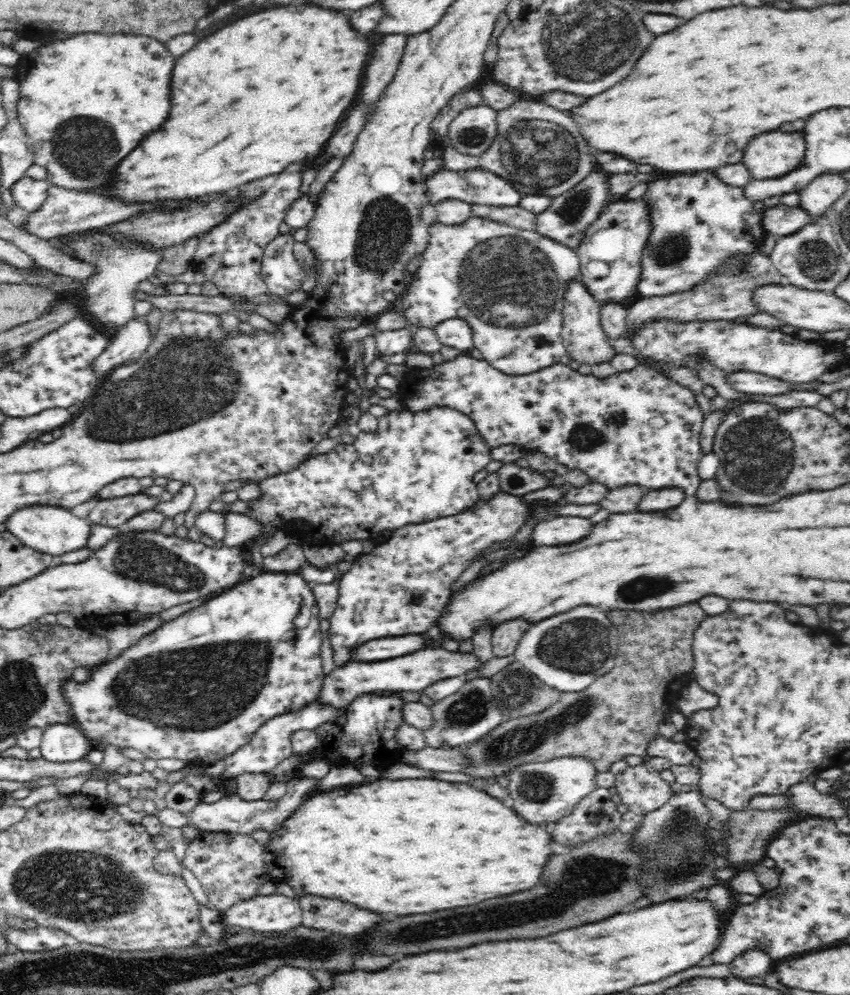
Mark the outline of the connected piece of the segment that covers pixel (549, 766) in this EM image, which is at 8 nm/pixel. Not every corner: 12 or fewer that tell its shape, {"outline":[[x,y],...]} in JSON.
{"outline":[[586,758],[526,763],[505,782],[514,810],[558,822],[596,788]]}

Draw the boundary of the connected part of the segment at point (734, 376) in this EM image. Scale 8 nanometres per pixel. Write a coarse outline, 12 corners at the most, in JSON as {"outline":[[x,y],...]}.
{"outline":[[762,373],[727,375],[734,390],[776,396],[796,391],[795,383]]}

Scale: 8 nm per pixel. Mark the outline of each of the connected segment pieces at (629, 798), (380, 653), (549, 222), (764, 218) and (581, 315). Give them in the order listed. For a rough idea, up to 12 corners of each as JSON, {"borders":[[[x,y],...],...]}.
{"borders":[[[646,760],[616,774],[613,791],[645,815],[673,795]],[[394,636],[362,644],[366,662],[398,658],[426,648],[424,636]],[[594,170],[537,214],[536,230],[578,249],[610,203],[610,175]],[[802,207],[765,208],[766,232],[788,236],[814,222]],[[581,281],[563,294],[567,355],[591,367],[620,356]]]}

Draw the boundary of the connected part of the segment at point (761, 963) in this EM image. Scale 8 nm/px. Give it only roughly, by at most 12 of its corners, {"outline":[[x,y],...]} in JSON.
{"outline":[[747,950],[728,965],[737,979],[771,972],[775,960],[760,950]]}

